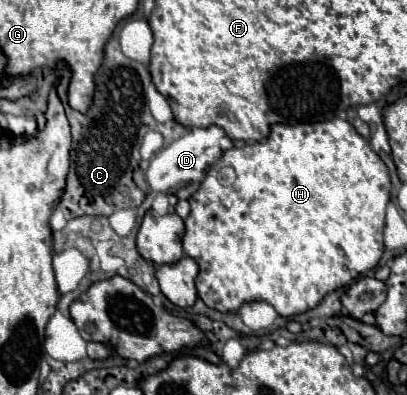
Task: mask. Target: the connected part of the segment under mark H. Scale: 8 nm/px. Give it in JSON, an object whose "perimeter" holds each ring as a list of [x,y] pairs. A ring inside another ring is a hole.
{"perimeter":[[[333,118],[327,122],[317,122],[317,124],[297,124],[297,126],[285,126],[285,124],[275,124],[271,128],[271,134],[267,142],[259,144],[245,144],[245,146],[235,146],[227,150],[207,172],[207,178],[201,182],[199,190],[189,198],[191,204],[191,214],[185,220],[185,236],[183,236],[183,250],[189,258],[193,258],[199,266],[199,276],[197,276],[197,294],[199,298],[213,310],[219,312],[237,312],[243,304],[253,302],[253,300],[263,300],[269,302],[281,316],[289,318],[295,314],[303,314],[315,306],[321,304],[321,300],[347,284],[351,280],[359,278],[359,274],[371,270],[373,266],[379,264],[383,256],[383,226],[385,226],[385,208],[387,202],[391,200],[391,180],[387,166],[383,160],[371,150],[369,142],[357,134],[357,130],[341,118]]]}

